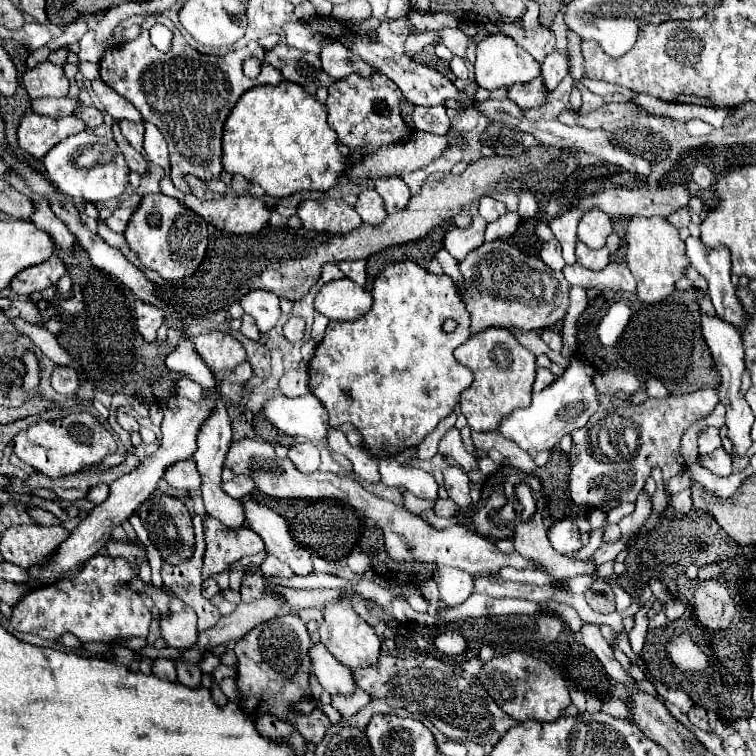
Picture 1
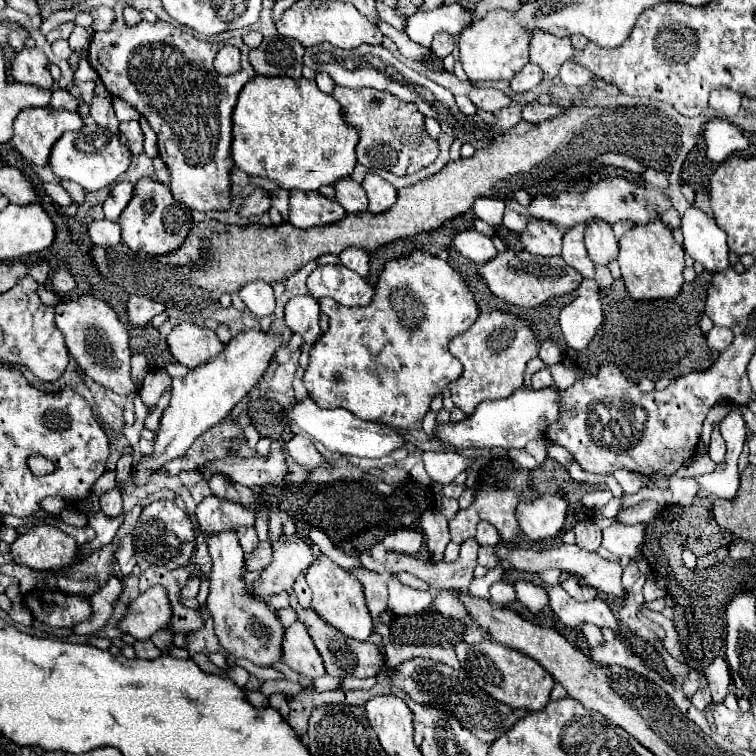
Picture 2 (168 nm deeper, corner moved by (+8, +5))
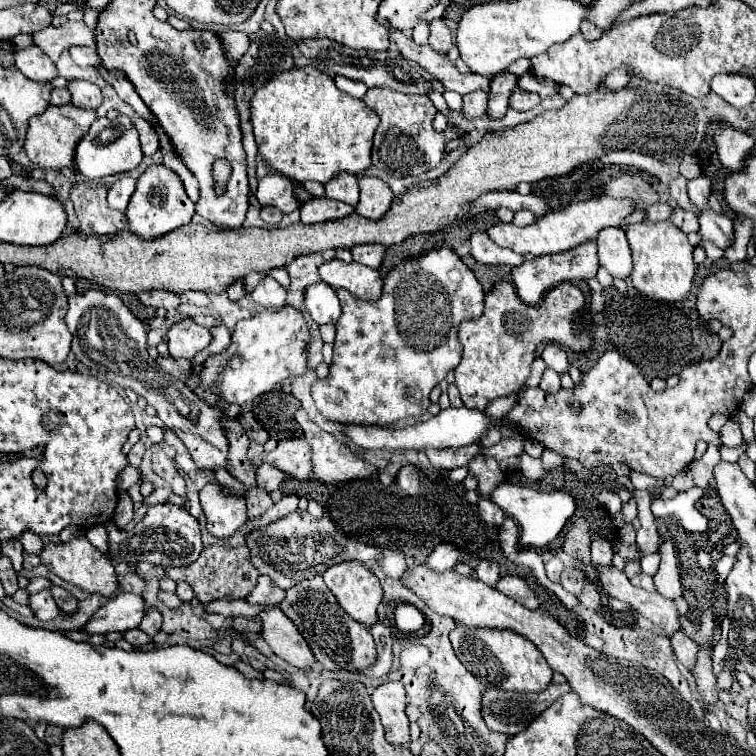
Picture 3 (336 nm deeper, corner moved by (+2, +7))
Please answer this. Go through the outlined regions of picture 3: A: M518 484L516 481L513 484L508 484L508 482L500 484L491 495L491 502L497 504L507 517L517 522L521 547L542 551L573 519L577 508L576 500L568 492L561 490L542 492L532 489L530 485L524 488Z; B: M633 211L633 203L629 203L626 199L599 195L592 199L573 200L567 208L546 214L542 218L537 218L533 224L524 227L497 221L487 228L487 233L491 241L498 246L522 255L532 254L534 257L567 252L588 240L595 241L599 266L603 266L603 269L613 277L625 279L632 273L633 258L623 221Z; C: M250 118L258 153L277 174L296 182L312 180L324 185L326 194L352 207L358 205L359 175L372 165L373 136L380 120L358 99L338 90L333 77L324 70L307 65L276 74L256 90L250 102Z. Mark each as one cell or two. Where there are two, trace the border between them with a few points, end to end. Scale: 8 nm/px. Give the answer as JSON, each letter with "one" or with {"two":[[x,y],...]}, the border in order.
{"A":"one","B":{"two":[[622,227],[606,226],[595,236],[595,240]]},"C":{"two":[[358,177],[347,171],[340,171],[323,184]]}}

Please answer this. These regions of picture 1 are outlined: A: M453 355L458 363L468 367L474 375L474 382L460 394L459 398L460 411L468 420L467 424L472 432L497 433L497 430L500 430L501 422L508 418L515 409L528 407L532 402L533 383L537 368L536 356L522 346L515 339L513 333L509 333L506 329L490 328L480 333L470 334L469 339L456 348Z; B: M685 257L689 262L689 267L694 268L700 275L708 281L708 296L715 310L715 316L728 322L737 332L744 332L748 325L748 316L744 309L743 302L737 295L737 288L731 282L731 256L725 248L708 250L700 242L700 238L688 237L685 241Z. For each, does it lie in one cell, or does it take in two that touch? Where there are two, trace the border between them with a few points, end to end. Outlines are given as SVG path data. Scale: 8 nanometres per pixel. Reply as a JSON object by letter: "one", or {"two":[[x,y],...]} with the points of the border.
{"A":"one","B":"one"}

